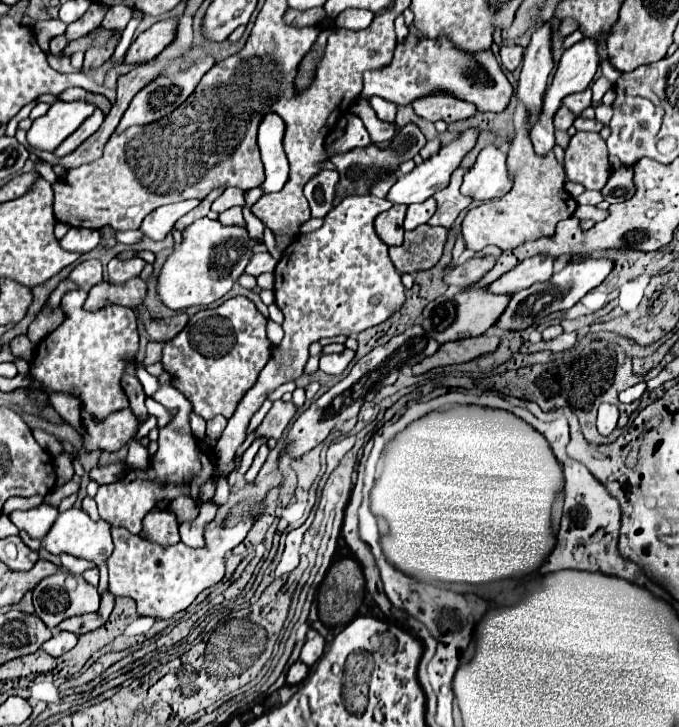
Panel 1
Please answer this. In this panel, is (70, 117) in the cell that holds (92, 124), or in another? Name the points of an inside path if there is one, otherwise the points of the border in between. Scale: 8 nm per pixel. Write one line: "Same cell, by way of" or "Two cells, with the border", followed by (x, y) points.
Two cells, with the border (62, 144), (97, 108)

